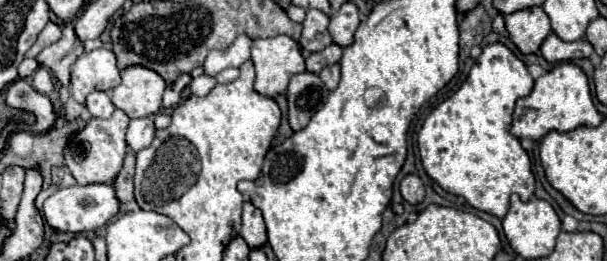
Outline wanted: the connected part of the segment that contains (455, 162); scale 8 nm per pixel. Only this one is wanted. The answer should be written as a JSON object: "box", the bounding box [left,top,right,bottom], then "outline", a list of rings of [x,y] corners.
{"box":[417,43,535,219],"outline":[[[491,43],[483,47],[481,57],[471,67],[465,83],[459,87],[459,91],[443,101],[433,113],[425,119],[417,143],[419,143],[419,155],[425,173],[447,193],[465,197],[465,201],[489,215],[495,215],[499,219],[505,217],[509,211],[509,197],[511,193],[517,193],[521,201],[529,201],[535,193],[535,179],[531,173],[531,161],[525,149],[521,147],[519,139],[509,133],[511,129],[511,115],[515,101],[529,95],[533,89],[533,79],[521,59],[517,59],[505,45]]]}

